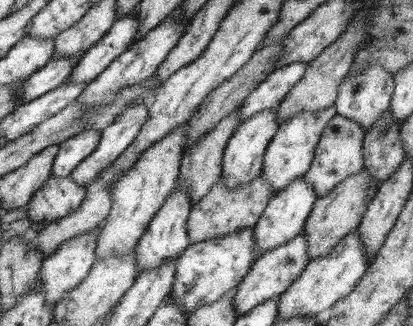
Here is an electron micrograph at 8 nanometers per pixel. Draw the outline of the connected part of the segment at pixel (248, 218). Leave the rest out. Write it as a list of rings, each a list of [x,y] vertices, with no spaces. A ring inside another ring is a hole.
[[[262,171],[251,182],[241,184],[239,188],[233,188],[233,190],[227,190],[223,180],[219,180],[210,189],[210,192],[204,196],[203,200],[191,208],[186,223],[191,245],[232,235],[232,233],[238,233],[238,231],[248,227],[255,227],[273,196],[274,192],[267,183],[267,179],[263,177]]]

